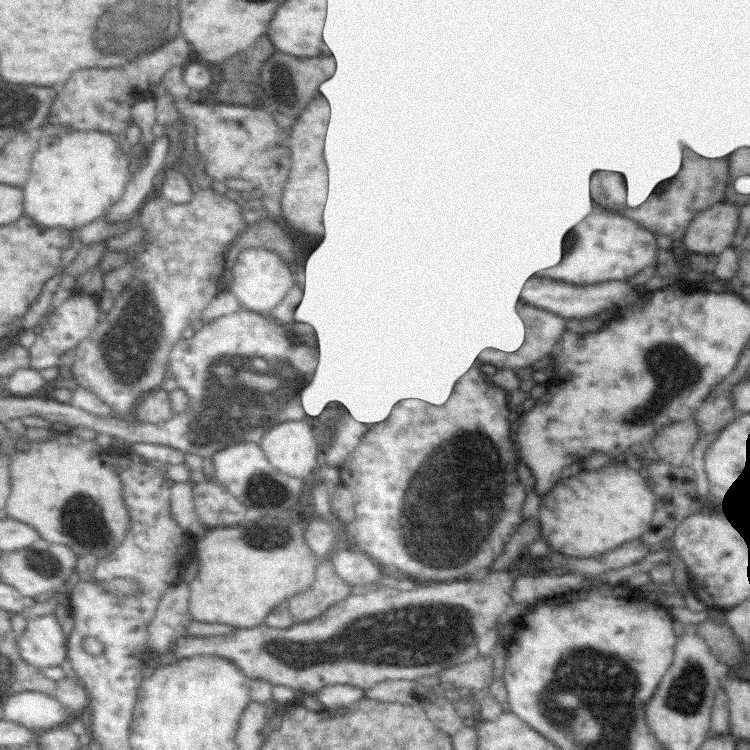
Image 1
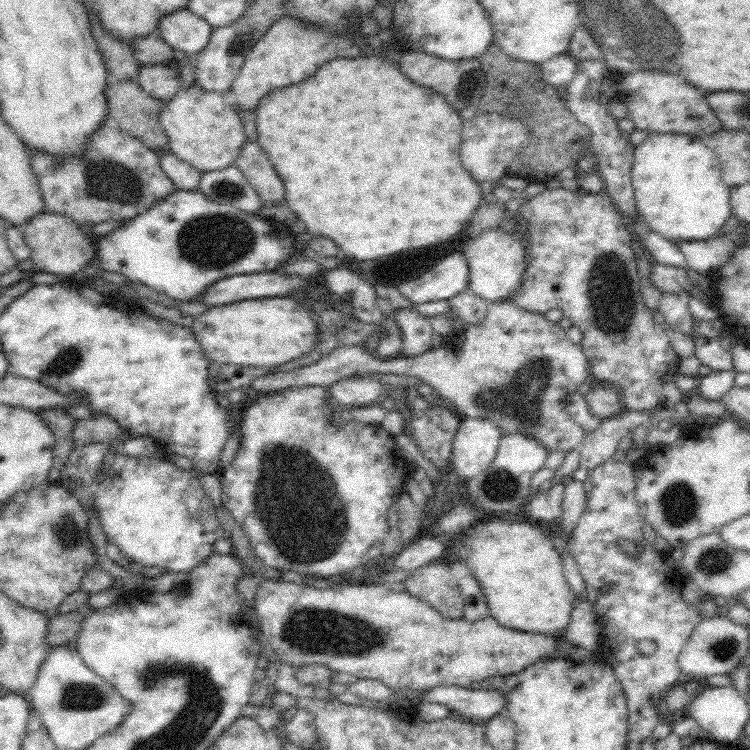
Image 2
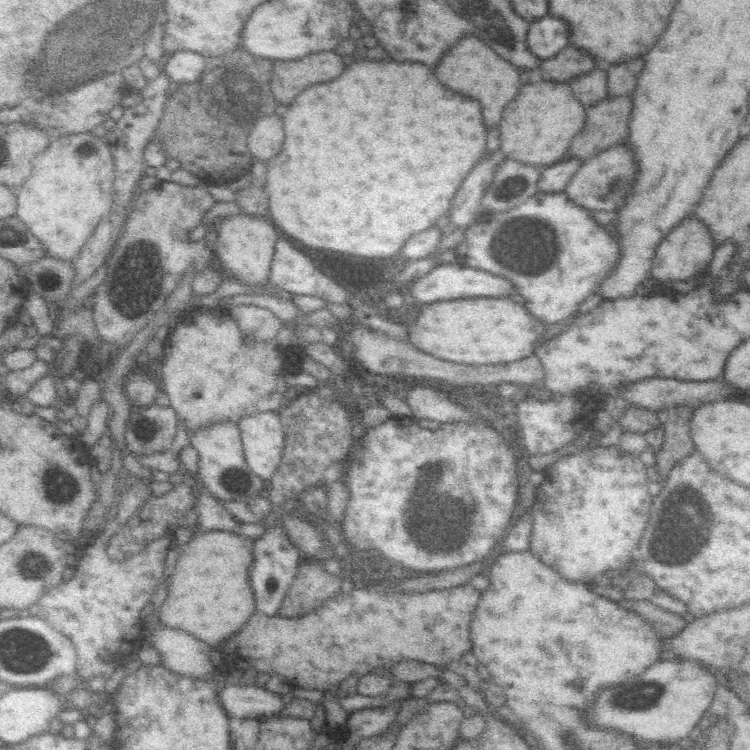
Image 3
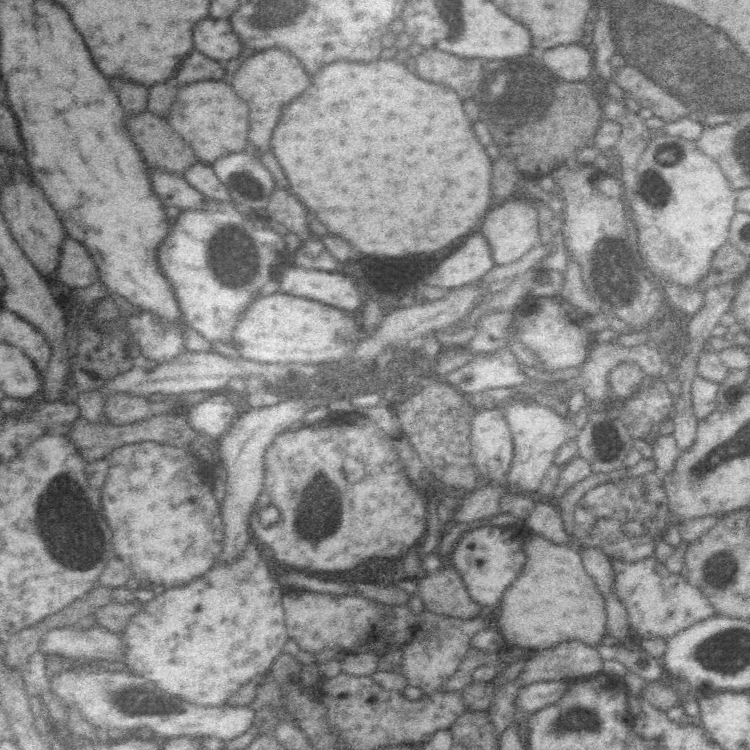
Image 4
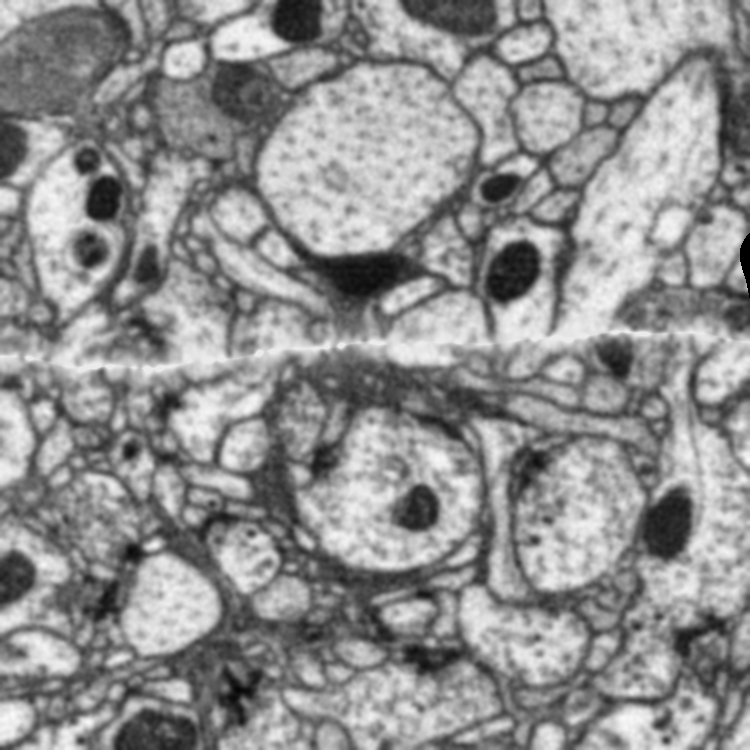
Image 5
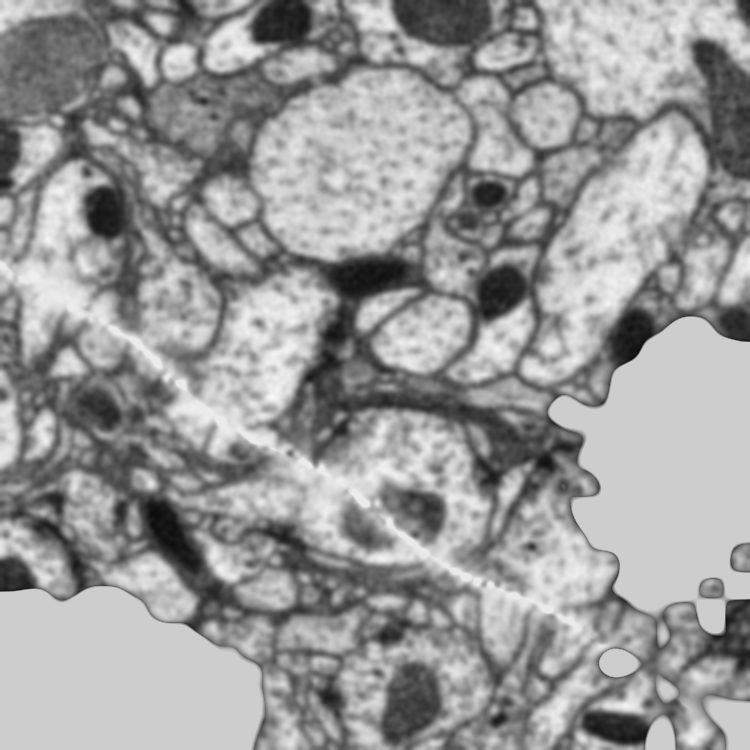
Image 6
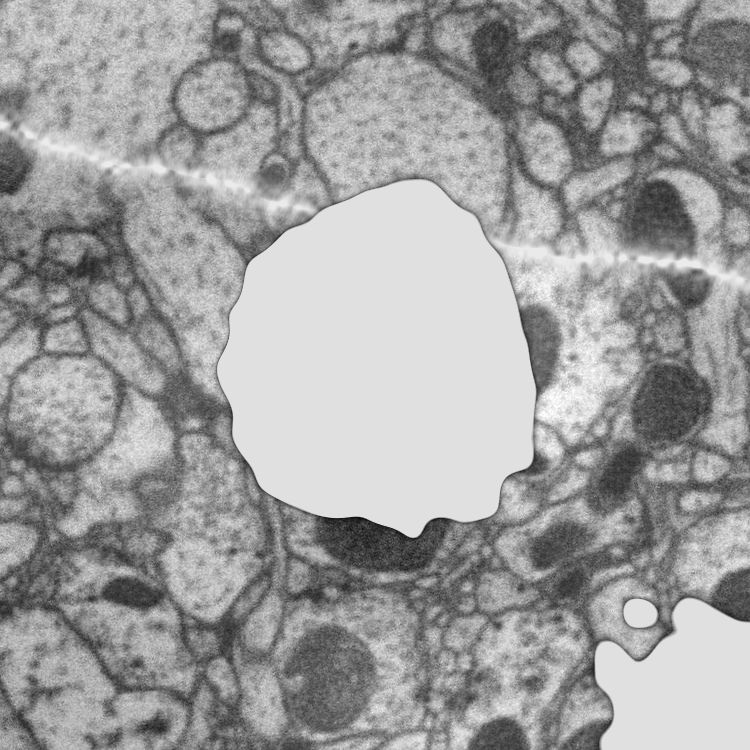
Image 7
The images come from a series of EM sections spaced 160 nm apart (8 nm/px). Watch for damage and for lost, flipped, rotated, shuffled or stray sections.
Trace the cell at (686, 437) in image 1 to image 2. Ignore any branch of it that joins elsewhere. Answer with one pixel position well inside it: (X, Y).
(101, 430)

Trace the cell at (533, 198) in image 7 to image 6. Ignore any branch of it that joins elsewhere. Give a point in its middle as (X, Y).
(251, 237)

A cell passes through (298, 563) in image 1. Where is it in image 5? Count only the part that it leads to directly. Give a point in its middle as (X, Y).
(173, 603)

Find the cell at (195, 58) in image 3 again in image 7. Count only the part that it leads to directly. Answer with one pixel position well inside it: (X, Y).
(587, 63)

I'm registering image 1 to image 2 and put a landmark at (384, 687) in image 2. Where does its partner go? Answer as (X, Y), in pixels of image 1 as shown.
(365, 687)

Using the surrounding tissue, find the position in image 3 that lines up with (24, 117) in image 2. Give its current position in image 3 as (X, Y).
(725, 117)

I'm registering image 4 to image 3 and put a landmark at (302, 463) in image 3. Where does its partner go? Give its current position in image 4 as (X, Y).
(447, 463)

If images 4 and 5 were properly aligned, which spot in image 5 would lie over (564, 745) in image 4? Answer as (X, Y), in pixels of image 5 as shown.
(177, 745)

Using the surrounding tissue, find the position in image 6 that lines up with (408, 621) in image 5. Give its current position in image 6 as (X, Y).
(408, 616)

